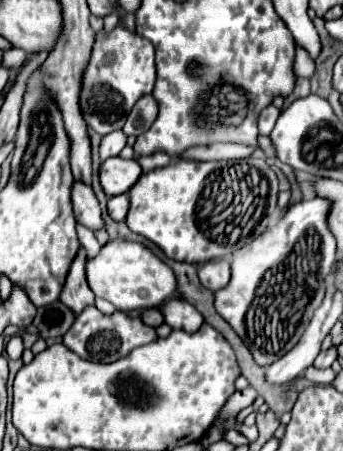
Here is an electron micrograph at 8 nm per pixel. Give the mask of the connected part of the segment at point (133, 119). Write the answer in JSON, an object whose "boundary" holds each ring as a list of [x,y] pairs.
{"boundary":[[[143,95],[135,107],[131,109],[129,117],[127,117],[127,123],[123,125],[123,131],[125,135],[141,135],[143,131],[147,131],[155,117],[159,113],[159,107],[157,107],[157,101],[153,95]]]}

